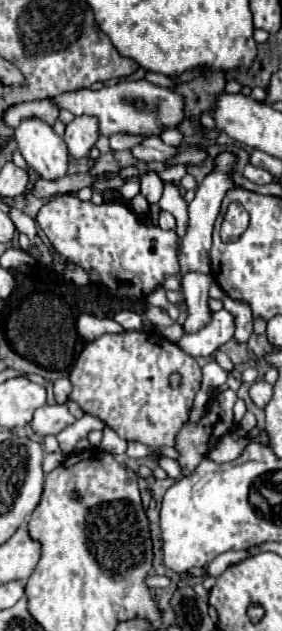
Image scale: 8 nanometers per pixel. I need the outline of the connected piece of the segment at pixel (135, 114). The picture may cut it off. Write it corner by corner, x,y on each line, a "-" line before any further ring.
147,79
139,81
119,81
111,87
103,87
99,91
81,89
71,91
69,95
55,97
55,103
61,109
69,109
73,115
91,115
97,117
99,125
103,127
105,137
115,133
123,135
159,135
163,129
175,129
185,117
185,99
169,87
159,87
149,83

